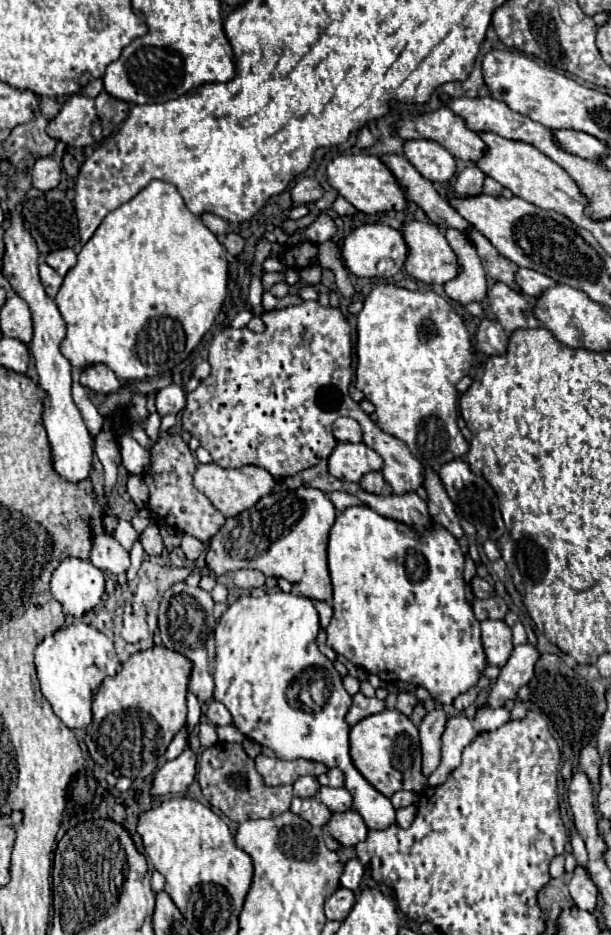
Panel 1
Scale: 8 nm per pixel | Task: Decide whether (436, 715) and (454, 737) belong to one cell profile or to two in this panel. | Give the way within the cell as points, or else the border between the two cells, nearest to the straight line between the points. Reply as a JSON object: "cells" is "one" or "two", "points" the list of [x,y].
{"cells":"two","points":[[428,777],[439,767],[442,754],[442,737],[445,733],[448,719]]}

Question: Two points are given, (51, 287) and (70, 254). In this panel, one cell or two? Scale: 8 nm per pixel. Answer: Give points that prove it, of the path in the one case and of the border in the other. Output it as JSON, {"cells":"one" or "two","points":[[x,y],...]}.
{"cells":"two","points":[[42,260],[44,260],[49,266],[51,266],[51,268],[53,268],[53,270],[55,270],[57,274],[60,274],[63,277]]}

